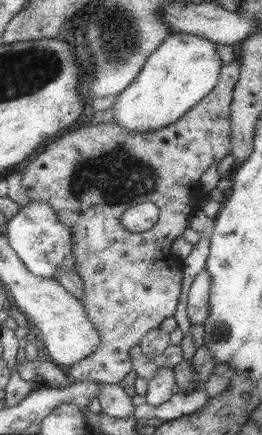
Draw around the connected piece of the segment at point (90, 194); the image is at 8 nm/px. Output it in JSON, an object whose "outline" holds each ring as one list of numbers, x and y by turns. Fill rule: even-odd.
{"outline":[[233,59,230,63,223,64,220,67,220,76,216,81,214,88,202,99,197,102,188,112,185,112,176,123,168,124,165,128,154,130,150,132,134,133,130,135,121,130,113,120,106,123,97,123,96,125,84,125,78,130,74,130,69,134,64,134,59,138,54,138,50,142,46,142,43,148,40,148,32,157,25,168,22,170,21,187,24,194,28,196,29,202,42,202,48,204,54,214,58,216,58,220,62,220,62,224,66,224,72,232,72,256,74,256,74,271,80,276,82,280,82,306,86,310,88,320,94,326,94,329,99,333,99,344,97,350,94,350,89,356,86,356,82,361,74,363,69,367,63,368,66,376,70,376,74,382,100,382,100,383,122,383,124,377,131,371,131,360,129,357,130,348,133,345,138,345,139,341,154,328,161,326,162,320,173,316,176,305,178,304,178,297,180,296,181,280,182,280,182,266,181,259,178,258,170,251,170,246,175,238,181,236,182,231,188,227,188,218,197,210,201,201,206,194,200,190,199,178,214,162,219,162,230,154,230,102,232,100,231,94,235,82,239,77,238,60],[141,202,153,202,159,208,159,215,157,221,144,233,131,233,120,225,120,214,128,207,140,204]]}

